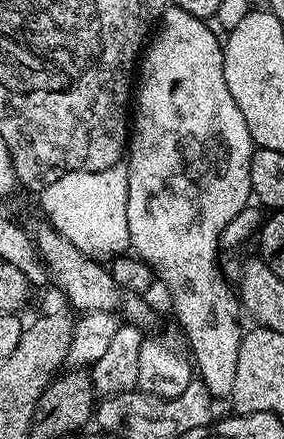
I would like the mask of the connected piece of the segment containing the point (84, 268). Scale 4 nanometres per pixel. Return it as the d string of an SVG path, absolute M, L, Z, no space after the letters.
M50 228L34 231L33 237L35 245L39 248L39 256L43 260L43 265L47 267L47 272L52 283L63 289L63 294L79 309L79 312L90 312L100 310L101 312L119 312L132 326L147 328L151 322L151 306L146 302L146 297L138 293L128 293L114 282L110 269L106 265L94 260L90 255L82 254L76 246L69 244L65 236L61 236Z

